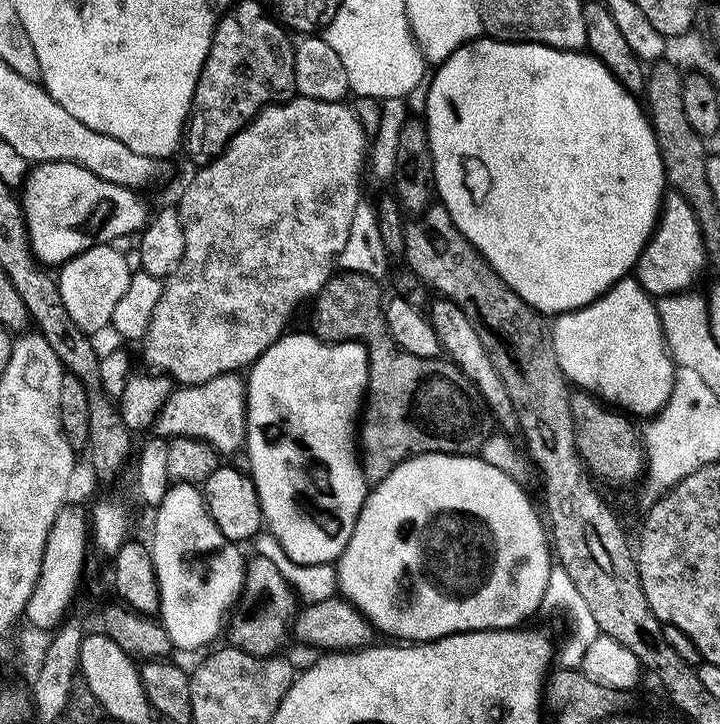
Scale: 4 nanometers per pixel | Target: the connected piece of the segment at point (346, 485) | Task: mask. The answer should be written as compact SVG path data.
M311 331L292 332L277 338L262 355L253 362L246 372L248 390L248 439L246 453L250 458L250 473L254 486L258 490L260 505L264 511L264 524L267 531L286 550L286 554L295 564L332 564L339 561L340 555L350 542L350 534L354 534L354 526L358 522L358 514L362 510L364 500L368 497L370 485L364 479L364 470L360 466L358 455L358 417L362 412L362 401L368 390L368 351L359 340L341 340L329 342L321 340Z

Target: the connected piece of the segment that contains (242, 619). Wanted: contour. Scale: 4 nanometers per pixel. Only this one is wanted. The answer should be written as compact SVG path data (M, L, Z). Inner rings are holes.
M256 554L244 566L244 591L242 605L244 612L237 611L231 617L229 636L231 647L241 648L246 654L255 656L275 656L281 651L284 639L289 639L290 625L298 611L298 597L290 587L288 579L270 562ZM237 615L237 616L236 616ZM236 616L236 617L235 617ZM232 628L232 629L231 629Z

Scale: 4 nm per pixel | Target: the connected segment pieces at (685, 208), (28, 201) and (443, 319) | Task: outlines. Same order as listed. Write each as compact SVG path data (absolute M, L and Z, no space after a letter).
M672 194L662 205L656 229L642 250L634 269L634 279L648 291L649 296L659 298L672 296L675 292L689 291L692 283L704 272L704 239L694 218L694 210L678 195Z
M70 162L35 165L22 191L28 240L32 243L32 252L44 266L64 264L95 244L120 242L116 240L131 232L139 233L150 219L150 211L137 189L106 182L106 178L98 178L98 174L90 174L90 170Z
M443 298L433 299L426 314L438 334L438 342L443 355L453 364L457 364L462 370L462 374L466 374L466 378L470 378L470 382L474 382L474 386L484 399L484 405L492 411L493 421L499 427L501 424L501 429L515 429L517 427L516 407L510 402L510 393L502 382L502 374L498 374L498 370L494 370L494 362L490 362L490 354L486 354L486 346L482 346L482 338L478 338L478 330L474 330L470 318L466 318L466 314L462 314L462 310L457 304Z

